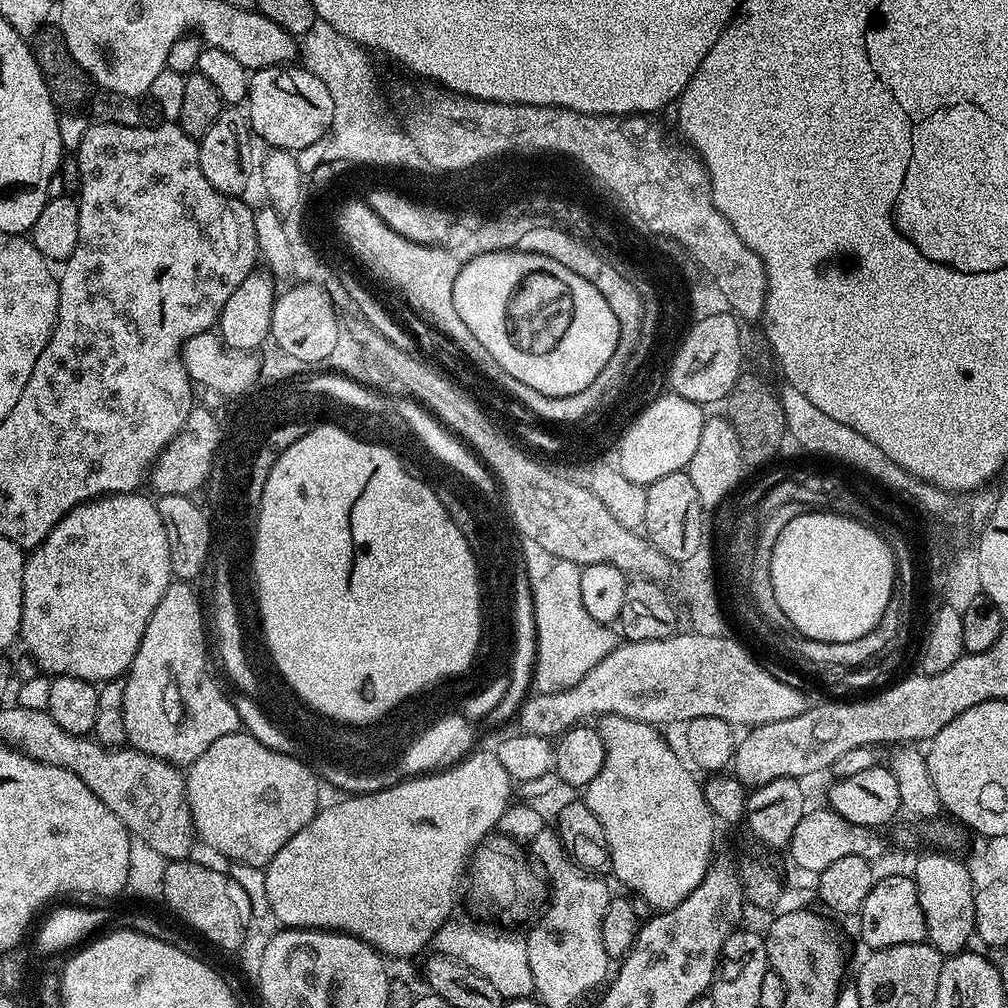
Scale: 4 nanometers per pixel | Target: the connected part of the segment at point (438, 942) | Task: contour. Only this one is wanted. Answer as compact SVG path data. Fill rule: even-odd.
M449 922L443 924L432 939L431 947L435 949L441 956L453 956L458 962L462 962L468 968L472 968L478 974L482 974L482 978L486 978L486 982L490 982L490 986L494 986L494 990L500 992L504 998L528 998L535 993L534 974L530 970L530 962L528 961L528 942L523 935L520 936L516 932L503 932L500 928L495 928L492 922L469 922L470 924L455 924Z

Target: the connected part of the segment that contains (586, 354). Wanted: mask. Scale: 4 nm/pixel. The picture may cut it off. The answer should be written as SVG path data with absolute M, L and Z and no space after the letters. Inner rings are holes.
M519 250L482 253L461 267L461 272L452 289L454 290L454 310L458 310L462 322L466 322L470 334L474 334L474 338L478 338L480 348L484 352L488 351L488 356L492 359L491 363L501 372L510 374L510 378L518 378L518 382L526 382L531 389L538 390L539 394L560 397L584 390L590 382L594 382L594 378L598 378L598 374L602 374L602 366L606 366L606 362L610 362L610 354L614 354L620 341L620 323L618 318L614 318L614 310L610 310L610 302L606 302L606 298L602 298L602 294L598 294L598 290L594 290L594 286L590 286L590 282L586 282L586 278L578 278L578 274L574 274L574 270L566 270L566 266L561 266L560 263L554 262L554 258L546 258L542 254L530 254Z

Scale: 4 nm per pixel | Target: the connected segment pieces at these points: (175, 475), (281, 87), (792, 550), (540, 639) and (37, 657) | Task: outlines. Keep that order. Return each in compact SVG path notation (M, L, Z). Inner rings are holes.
M200 406L193 407L192 413L186 418L183 428L164 448L160 459L150 469L150 484L157 497L192 496L196 491L209 483L214 472L216 453L222 443L220 424L212 412Z
M301 66L257 68L248 82L246 120L266 145L291 153L317 142L333 121L334 101L321 78Z
M809 510L800 517L794 518L792 522L786 523L785 528L778 534L777 541L774 542L773 554L769 560L769 576L770 582L773 583L774 598L777 599L777 604L785 615L789 625L793 624L795 631L799 635L805 636L807 639L821 640L822 642L851 642L856 638L862 637L864 634L869 634L874 626L878 625L882 614L885 614L887 604L891 601L894 589L898 584L897 573L897 557L894 555L894 549L887 539L879 531L876 532L865 521L858 520L854 516L841 514L839 511L820 512L824 510Z
M537 544L526 548L527 568L531 578L536 651L533 687L538 694L558 693L576 685L618 645L617 631L596 622L582 603L582 566L569 560L555 559L544 571L544 553Z
M139 491L120 492L116 496L100 496L97 500L88 500L84 504L76 504L60 519L58 526L50 530L50 534L39 546L27 553L22 574L22 622L19 639L24 640L27 655L36 662L41 673L52 672L53 677L77 676L83 680L103 682L123 677L128 667L134 662L134 654L138 654L138 646L142 642L142 634L146 634L146 626L150 622L150 614L162 602L169 584L174 577L170 566L170 542L166 538L166 526L162 526L162 518L156 509L156 500L140 496Z

